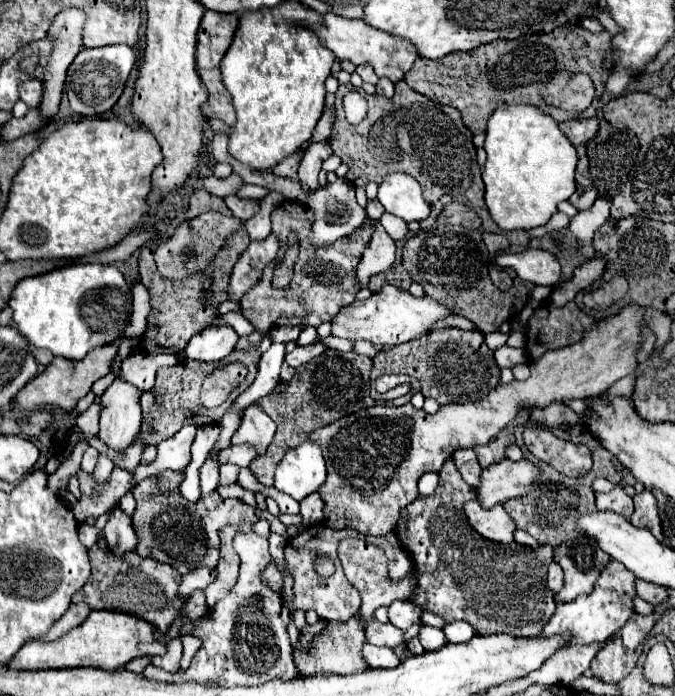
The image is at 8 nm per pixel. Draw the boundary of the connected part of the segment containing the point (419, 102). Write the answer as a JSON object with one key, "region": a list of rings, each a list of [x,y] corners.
{"region":[[[400,80],[392,98],[384,98],[380,94],[364,94],[368,100],[368,114],[360,124],[352,126],[348,124],[342,110],[342,94],[344,92],[340,86],[336,92],[336,122],[328,144],[332,146],[334,154],[350,166],[346,174],[350,184],[382,184],[386,174],[402,170],[412,174],[422,184],[424,198],[430,204],[450,194],[450,190],[462,190],[472,206],[486,208],[484,182],[476,162],[472,132],[462,124],[458,110],[428,100],[426,96],[414,92],[404,80]]]}

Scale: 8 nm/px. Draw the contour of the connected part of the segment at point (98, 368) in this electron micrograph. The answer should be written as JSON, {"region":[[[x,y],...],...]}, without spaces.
{"region":[[[110,344],[106,348],[96,348],[94,352],[86,354],[84,360],[62,360],[62,358],[54,358],[48,368],[38,374],[34,380],[30,380],[18,394],[16,394],[16,400],[14,400],[14,408],[18,410],[26,410],[26,412],[32,412],[34,408],[38,406],[54,406],[54,408],[62,408],[62,410],[72,410],[76,406],[76,402],[80,398],[84,398],[92,384],[106,376],[110,372],[110,364],[116,356],[116,350],[118,350],[118,344]]]}

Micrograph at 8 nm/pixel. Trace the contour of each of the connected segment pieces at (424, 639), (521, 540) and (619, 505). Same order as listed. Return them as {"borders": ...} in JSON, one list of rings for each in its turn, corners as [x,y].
{"borders":[[[[422,626],[418,638],[426,650],[438,650],[446,644],[444,632],[440,628],[434,628],[434,626]]],[[[516,530],[516,532],[514,532],[514,540],[516,540],[518,544],[522,544],[522,546],[530,546],[530,548],[534,548],[534,550],[542,546],[538,540],[534,540],[534,538],[532,538],[528,532],[524,532],[524,530]]],[[[614,488],[608,494],[598,492],[596,494],[596,506],[598,506],[598,510],[600,511],[611,510],[624,516],[627,520],[630,519],[634,511],[632,498],[628,494],[624,494],[620,488]]]]}

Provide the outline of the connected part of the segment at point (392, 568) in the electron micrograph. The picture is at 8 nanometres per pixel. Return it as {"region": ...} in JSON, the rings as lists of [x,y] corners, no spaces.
{"region":[[[364,536],[364,538],[366,538],[368,542],[380,546],[380,548],[386,552],[386,556],[388,556],[388,572],[390,572],[390,578],[392,578],[392,580],[400,580],[402,576],[406,576],[406,574],[412,572],[414,564],[412,564],[410,556],[408,556],[402,548],[390,548],[390,544],[386,542],[384,536],[380,536],[380,538]]]}

